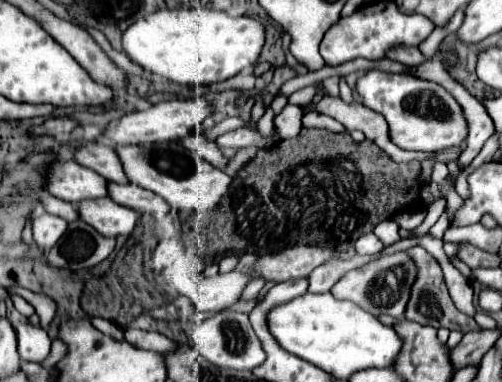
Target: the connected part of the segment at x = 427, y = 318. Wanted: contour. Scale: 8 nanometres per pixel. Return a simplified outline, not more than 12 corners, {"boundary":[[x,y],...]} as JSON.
{"boundary":[[420,246],[406,254],[418,276],[406,320],[448,330],[478,330],[452,304],[434,256]]}

